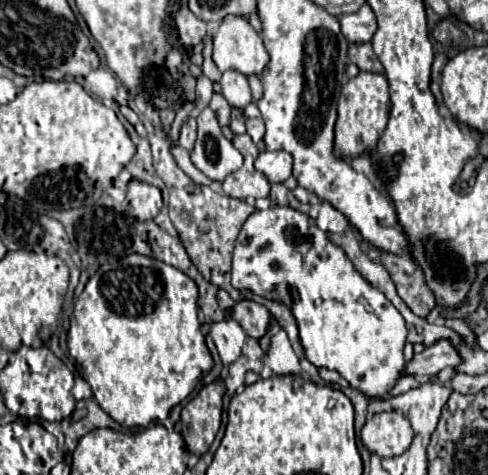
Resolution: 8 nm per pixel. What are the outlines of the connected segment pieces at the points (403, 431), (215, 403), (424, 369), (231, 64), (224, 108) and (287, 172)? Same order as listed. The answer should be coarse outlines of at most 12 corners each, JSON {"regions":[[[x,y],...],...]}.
{"regions":[[[399,409],[367,419],[361,441],[379,457],[411,445],[413,427]],[[205,385],[181,411],[181,435],[197,457],[219,431],[225,385]],[[437,341],[405,365],[403,375],[433,377],[457,367],[449,341]],[[229,15],[213,63],[261,79],[269,53],[247,19]],[[215,93],[209,107],[215,111],[219,125],[227,127],[231,105]],[[265,151],[255,167],[271,181],[291,177],[293,157],[287,151]]]}

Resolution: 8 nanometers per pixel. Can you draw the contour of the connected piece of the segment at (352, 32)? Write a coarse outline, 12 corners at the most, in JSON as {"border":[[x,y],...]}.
{"border":[[367,3],[341,15],[341,31],[349,43],[371,41],[377,31]]}

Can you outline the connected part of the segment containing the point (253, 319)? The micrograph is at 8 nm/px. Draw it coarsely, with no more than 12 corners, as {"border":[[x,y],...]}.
{"border":[[239,301],[231,309],[247,335],[265,337],[271,313],[255,301]]}

